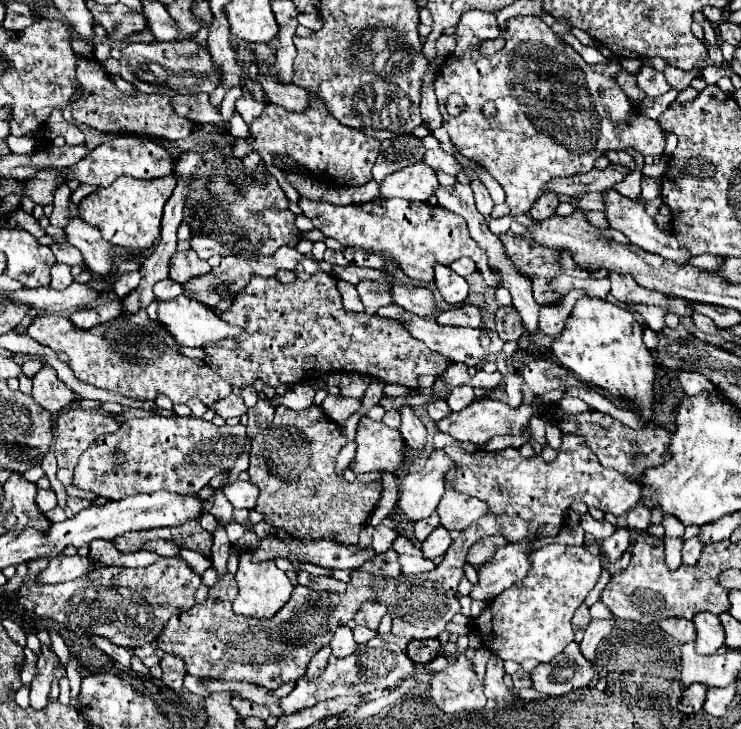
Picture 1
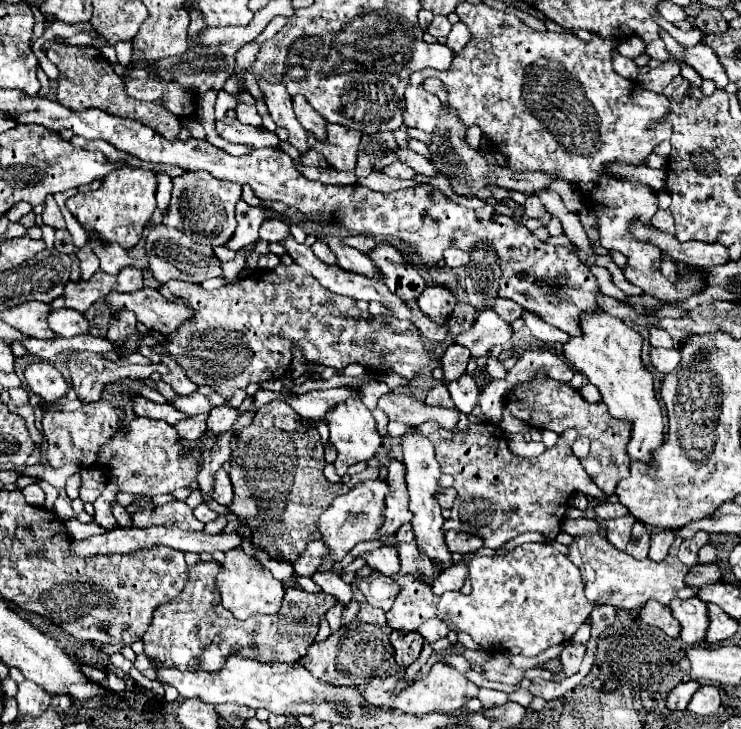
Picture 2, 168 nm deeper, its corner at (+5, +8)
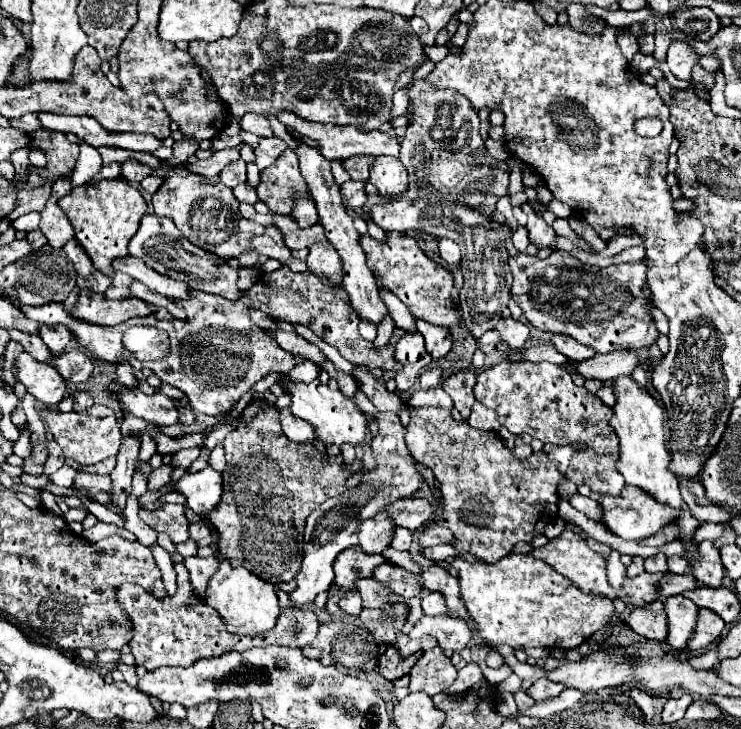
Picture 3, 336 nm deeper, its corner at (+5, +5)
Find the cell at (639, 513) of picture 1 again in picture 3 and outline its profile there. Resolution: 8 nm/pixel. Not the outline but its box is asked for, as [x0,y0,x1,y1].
[570,493,604,521]

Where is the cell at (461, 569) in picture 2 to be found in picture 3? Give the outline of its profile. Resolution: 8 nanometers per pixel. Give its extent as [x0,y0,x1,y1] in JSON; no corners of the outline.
[422,591,446,615]

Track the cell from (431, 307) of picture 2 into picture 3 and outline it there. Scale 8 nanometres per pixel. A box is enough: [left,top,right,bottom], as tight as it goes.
[416,319,452,359]

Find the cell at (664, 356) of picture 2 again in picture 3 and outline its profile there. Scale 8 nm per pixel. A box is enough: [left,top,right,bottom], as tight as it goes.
[576,349,644,379]

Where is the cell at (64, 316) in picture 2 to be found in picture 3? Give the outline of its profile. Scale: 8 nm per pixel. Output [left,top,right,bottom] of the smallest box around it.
[40,325,72,353]

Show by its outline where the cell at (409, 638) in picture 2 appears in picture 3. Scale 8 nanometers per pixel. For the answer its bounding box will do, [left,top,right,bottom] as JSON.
[378,645,422,681]

